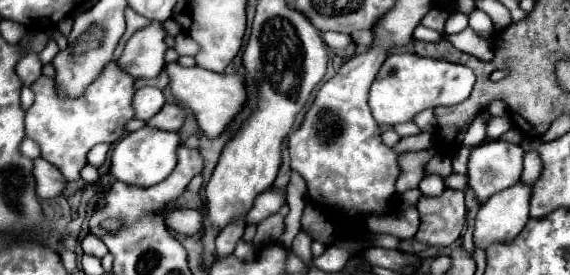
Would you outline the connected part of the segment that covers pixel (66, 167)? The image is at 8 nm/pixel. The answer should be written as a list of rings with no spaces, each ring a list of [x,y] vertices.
[[[115,62],[107,64],[99,78],[95,78],[79,98],[59,96],[55,80],[39,76],[31,84],[35,102],[25,114],[25,132],[39,144],[41,158],[57,166],[67,180],[79,180],[79,170],[87,164],[87,152],[99,142],[113,144],[123,136],[125,122],[133,118],[133,84],[135,80],[129,74],[121,72]]]

